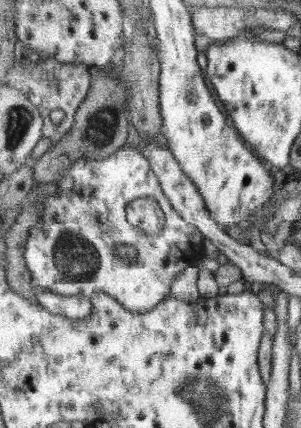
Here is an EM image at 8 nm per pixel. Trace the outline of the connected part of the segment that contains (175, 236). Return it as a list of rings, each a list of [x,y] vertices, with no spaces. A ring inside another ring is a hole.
[[[122,148],[114,156],[103,159],[78,159],[55,181],[58,192],[46,198],[46,209],[42,219],[29,231],[27,237],[26,265],[32,271],[32,284],[35,289],[48,289],[66,295],[93,297],[100,291],[108,292],[130,312],[151,311],[158,304],[170,297],[172,282],[188,266],[195,266],[204,256],[202,242],[204,233],[191,222],[184,220],[182,214],[174,208],[163,192],[158,176],[151,167],[146,155],[135,148]],[[137,198],[154,199],[162,208],[165,225],[158,236],[148,236],[126,220],[126,206]],[[132,246],[138,250],[136,261],[122,259],[116,248]]]

